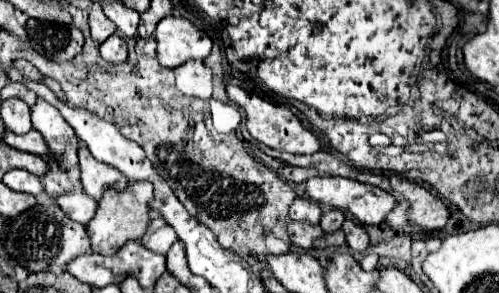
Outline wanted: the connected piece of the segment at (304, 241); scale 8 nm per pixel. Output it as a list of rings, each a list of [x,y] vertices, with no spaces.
[[[289,222],[287,230],[289,230],[289,236],[291,236],[291,242],[305,252],[311,250],[311,246],[317,238],[325,236],[321,226],[313,226],[313,224],[305,224],[305,222]]]

